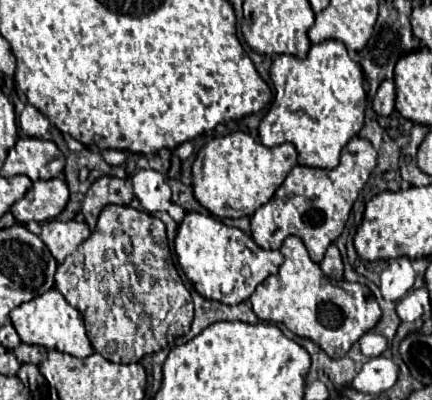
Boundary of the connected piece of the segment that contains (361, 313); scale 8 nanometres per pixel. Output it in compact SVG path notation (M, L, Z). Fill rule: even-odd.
M286 237L282 247L284 263L278 275L264 279L250 297L254 313L262 321L284 323L294 335L308 337L318 343L332 359L344 357L350 347L380 321L380 307L374 293L362 283L348 283L346 287L334 285L314 263L300 237Z

